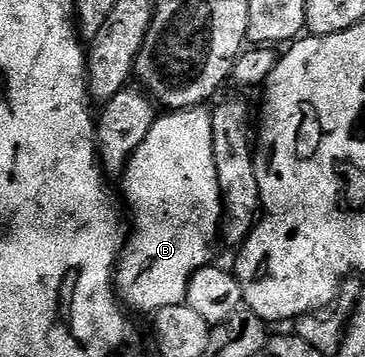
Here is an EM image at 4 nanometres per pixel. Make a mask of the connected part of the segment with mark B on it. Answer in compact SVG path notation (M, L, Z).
M192 106L189 110L173 110L156 117L155 123L149 128L149 136L145 136L143 143L137 148L137 152L127 163L125 177L122 179L123 190L127 193L127 202L131 205L131 214L135 217L135 235L126 239L123 253L119 256L119 263L115 266L115 289L117 297L124 307L135 310L148 310L154 312L169 306L182 306L186 303L189 292L189 280L198 272L202 266L208 265L207 253L211 250L211 245L221 234L221 223L223 220L223 197L219 191L219 181L217 180L217 168L213 160L213 128L211 127L211 110L203 106Z

